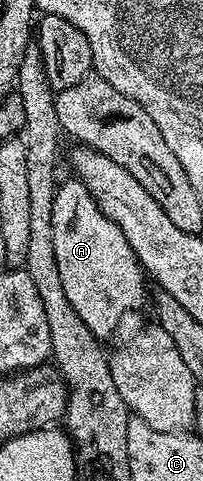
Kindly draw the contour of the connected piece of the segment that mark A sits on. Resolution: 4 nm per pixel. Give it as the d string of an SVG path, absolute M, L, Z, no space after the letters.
M71 178L65 184L59 185L54 198L54 214L52 215L52 233L54 234L54 258L58 258L58 274L62 278L62 290L70 306L74 306L74 314L82 318L94 335L105 338L120 324L120 319L127 312L140 308L146 304L146 273L141 268L134 250L130 250L130 242L126 236L102 210L98 210L98 202L86 190L86 186L79 178Z

